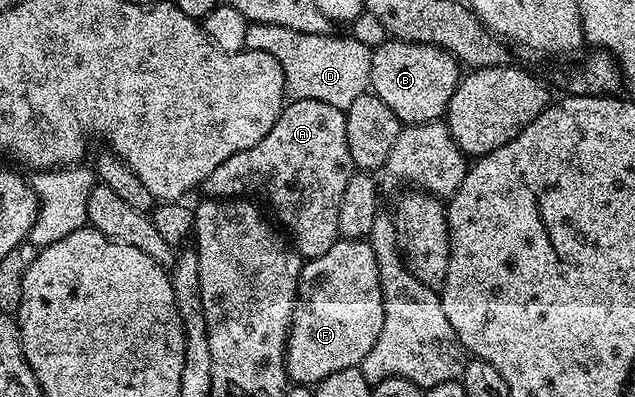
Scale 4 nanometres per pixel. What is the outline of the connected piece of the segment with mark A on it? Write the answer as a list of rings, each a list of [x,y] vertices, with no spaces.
[[[300,98],[283,108],[272,131],[260,143],[232,155],[232,159],[224,159],[206,177],[204,189],[214,199],[242,199],[259,193],[282,220],[281,228],[288,234],[292,248],[299,257],[309,259],[324,255],[339,240],[340,198],[355,171],[352,151],[348,151],[345,112],[331,103]]]

